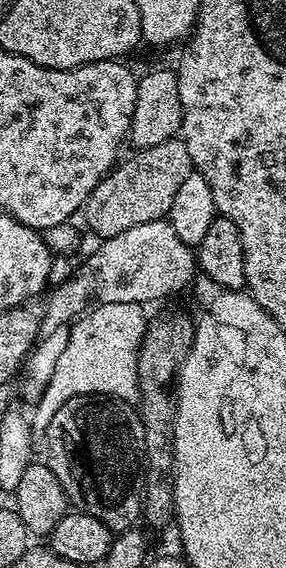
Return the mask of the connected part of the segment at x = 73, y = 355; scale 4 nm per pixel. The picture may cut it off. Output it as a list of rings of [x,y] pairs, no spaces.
[[[102,303],[93,308],[88,316],[83,316],[84,323],[76,321],[71,324],[68,344],[58,357],[48,387],[35,408],[40,421],[54,417],[59,407],[75,395],[139,400],[138,353],[144,339],[145,308],[139,303]]]

